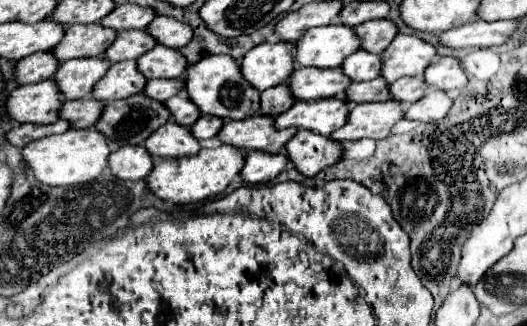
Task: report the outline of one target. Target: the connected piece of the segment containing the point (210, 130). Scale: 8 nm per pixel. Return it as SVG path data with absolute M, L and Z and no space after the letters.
M200 115L196 119L194 125L190 125L190 131L196 139L208 139L208 137L216 137L218 131L220 131L220 125L222 121L212 117L212 115Z

